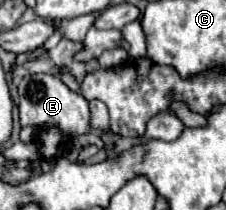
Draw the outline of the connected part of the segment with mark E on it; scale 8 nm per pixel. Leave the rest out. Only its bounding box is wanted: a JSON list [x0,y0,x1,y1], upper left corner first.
[19,75,93,137]

